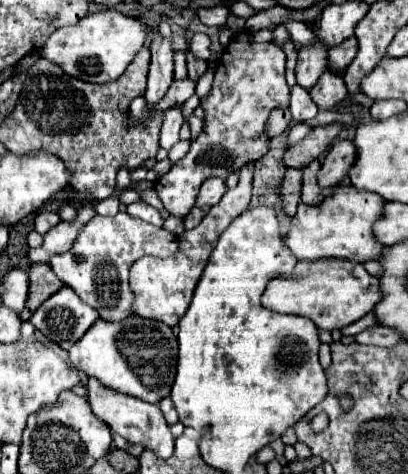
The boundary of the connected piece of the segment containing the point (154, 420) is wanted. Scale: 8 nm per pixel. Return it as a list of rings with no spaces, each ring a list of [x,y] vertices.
[[[94,378],[88,380],[88,402],[92,406],[92,412],[102,422],[106,422],[116,434],[126,438],[130,444],[140,444],[140,446],[156,452],[158,458],[170,458],[174,454],[174,436],[172,436],[170,426],[166,424],[164,416],[160,414],[158,404],[148,404],[148,402],[142,402],[134,396],[118,394],[110,388],[104,388]]]

